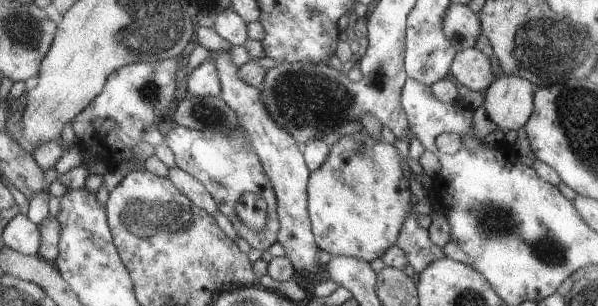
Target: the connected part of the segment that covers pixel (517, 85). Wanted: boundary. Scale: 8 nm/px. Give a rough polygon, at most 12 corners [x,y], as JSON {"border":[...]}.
{"border":[[499,76],[483,107],[503,132],[521,129],[537,88],[521,76]]}

